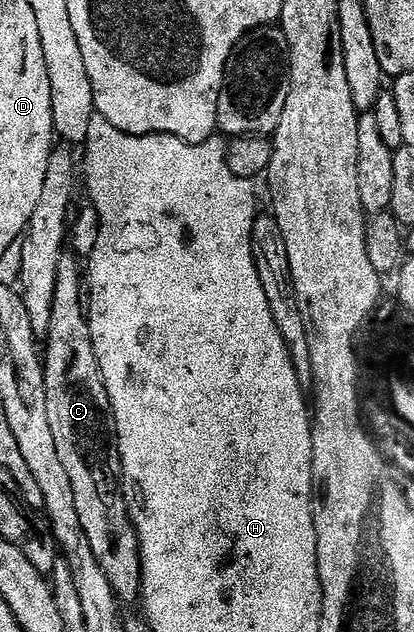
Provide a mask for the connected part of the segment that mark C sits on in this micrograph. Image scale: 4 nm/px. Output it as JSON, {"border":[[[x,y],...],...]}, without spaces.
{"border":[[[63,255],[60,265],[56,267],[56,299],[52,303],[52,323],[48,323],[44,338],[44,368],[48,424],[52,426],[52,439],[56,439],[60,463],[64,463],[64,471],[68,471],[68,479],[72,483],[72,496],[76,499],[76,515],[80,515],[80,527],[84,527],[88,547],[92,547],[92,555],[96,555],[100,567],[104,567],[104,575],[108,575],[108,583],[112,583],[119,602],[123,606],[130,605],[133,601],[135,604],[142,595],[142,556],[138,546],[138,532],[126,505],[112,403],[108,399],[100,363],[96,359],[96,347],[92,347],[88,309],[84,304],[84,265],[74,255]]]}

